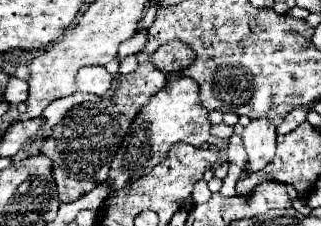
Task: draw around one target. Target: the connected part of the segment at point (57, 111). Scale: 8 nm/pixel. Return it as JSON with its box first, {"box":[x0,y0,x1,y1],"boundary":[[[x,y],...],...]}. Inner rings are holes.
{"box":[37,92,109,138],"boundary":[[[75,92],[75,94],[67,96],[67,98],[61,98],[61,100],[57,100],[57,102],[51,102],[51,104],[43,110],[47,124],[45,124],[45,128],[37,134],[37,138],[39,138],[39,136],[49,136],[49,130],[51,130],[57,122],[61,122],[61,118],[71,110],[71,106],[81,104],[81,102],[101,102],[103,98],[109,98],[109,94],[103,94],[101,98],[97,98],[97,96],[91,96],[91,94]]]}

